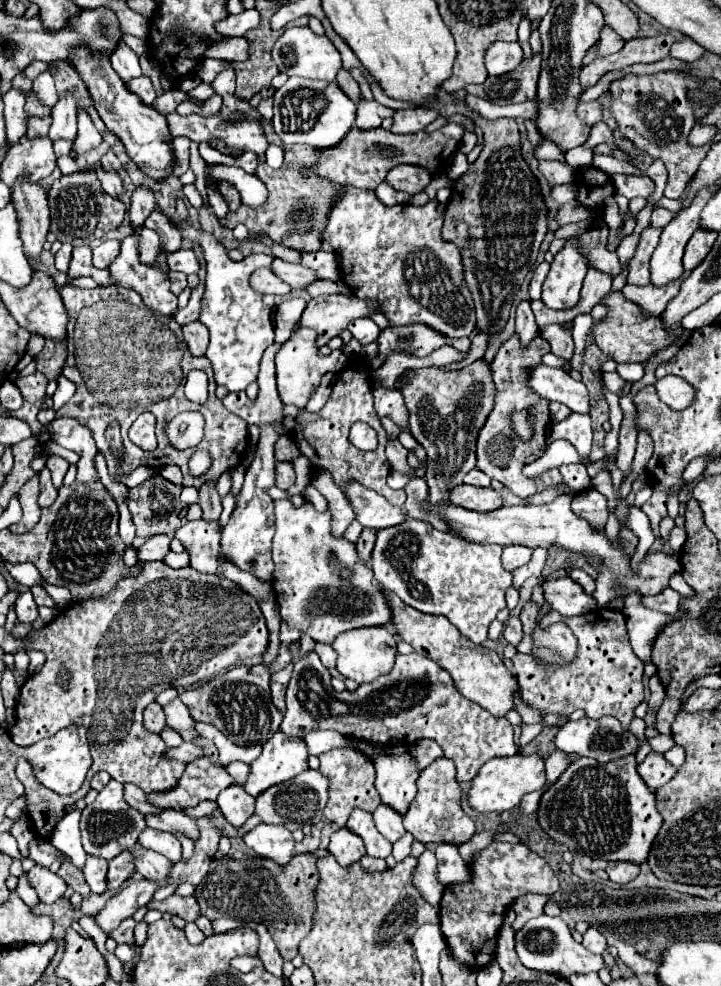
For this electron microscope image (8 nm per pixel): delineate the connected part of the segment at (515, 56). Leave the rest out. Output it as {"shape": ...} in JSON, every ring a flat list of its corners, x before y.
{"shape":[[493,42,485,50,485,66,489,76,503,76,515,70,523,60,523,50,519,42]]}

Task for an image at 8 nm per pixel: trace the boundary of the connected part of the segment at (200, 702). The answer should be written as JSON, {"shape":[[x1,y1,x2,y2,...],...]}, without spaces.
{"shape":[[273,600,261,604,263,616,267,620,269,628,269,648,263,654,263,662,257,666,243,666,243,668,231,668,219,676,215,676,211,682,183,692,179,698,189,708,191,716,197,722,213,724,217,730,221,730,231,742,237,746,255,746,267,742,277,730,283,720,283,714,273,706,271,694,269,694,269,664,279,654,279,626,281,618,277,612,277,604]]}

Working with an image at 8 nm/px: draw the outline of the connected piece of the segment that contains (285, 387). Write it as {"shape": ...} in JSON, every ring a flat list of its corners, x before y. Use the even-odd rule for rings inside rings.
{"shape":[[295,330,291,338,281,346,281,350,275,356,275,366,277,366,277,390,283,400,283,404,293,404,299,410,305,408,313,392,317,390,321,376,325,372,340,372,348,364,348,358,342,350,333,350,325,358,317,356,317,344,315,344,315,332,311,330]]}

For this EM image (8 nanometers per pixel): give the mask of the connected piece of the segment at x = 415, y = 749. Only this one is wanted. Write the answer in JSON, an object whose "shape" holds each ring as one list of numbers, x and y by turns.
{"shape":[[419,740,419,742,415,742,413,746,409,746,409,750,411,750,411,754,417,758,421,770,427,768,435,758,443,756,443,750,439,748,439,744,437,744,435,740]]}

